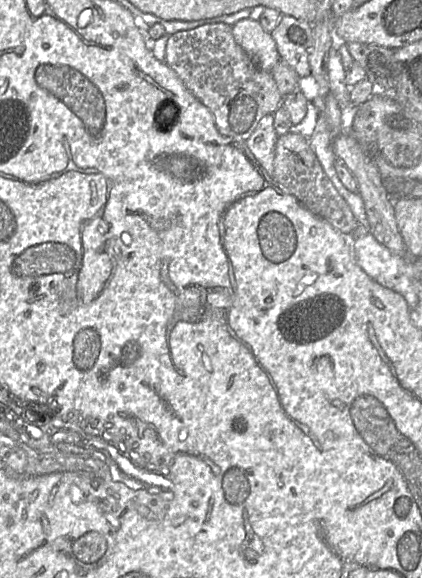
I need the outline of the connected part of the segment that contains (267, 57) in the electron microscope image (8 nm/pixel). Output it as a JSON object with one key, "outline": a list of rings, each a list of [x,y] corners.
{"outline":[[[250,18],[238,21],[232,26],[236,43],[248,55],[255,67],[262,71],[272,72],[280,61],[276,42],[271,34],[260,25],[259,20]]]}

